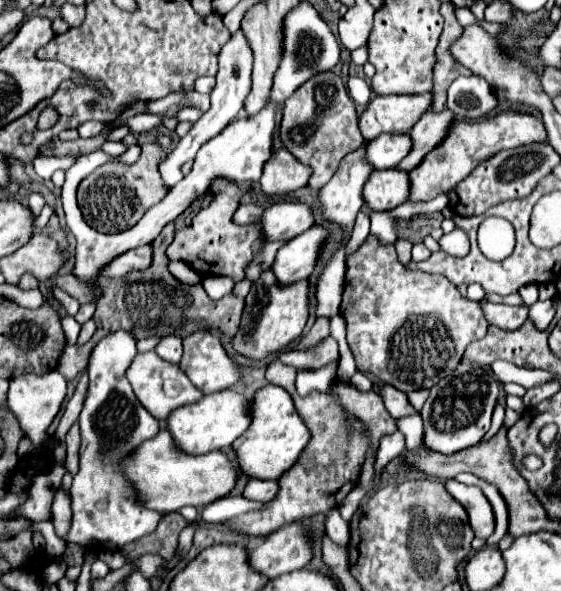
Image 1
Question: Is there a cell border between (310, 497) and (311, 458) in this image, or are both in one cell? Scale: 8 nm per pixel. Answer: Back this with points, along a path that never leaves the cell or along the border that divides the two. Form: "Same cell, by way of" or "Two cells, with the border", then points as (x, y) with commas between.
Same cell, by way of (311, 496)

